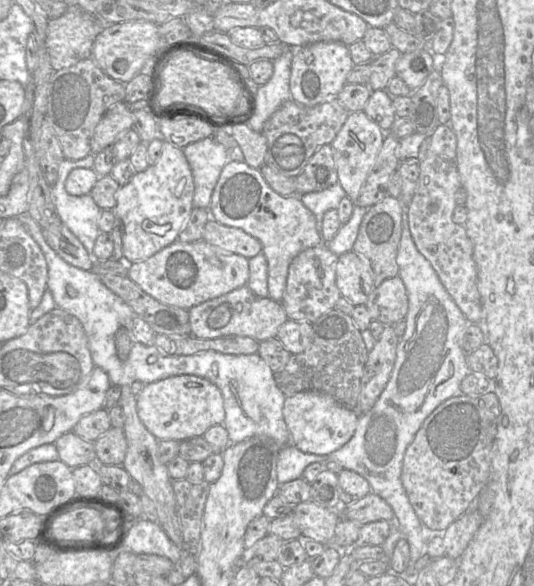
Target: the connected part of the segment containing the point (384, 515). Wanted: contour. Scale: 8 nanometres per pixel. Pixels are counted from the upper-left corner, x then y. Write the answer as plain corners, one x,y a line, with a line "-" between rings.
370,492
354,504
341,506
340,517
365,525
380,520
390,521
395,515
385,500

